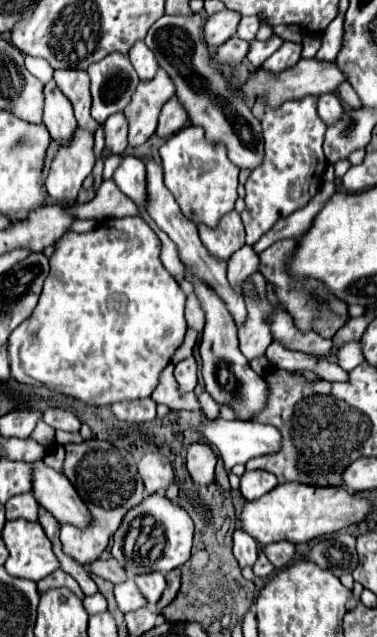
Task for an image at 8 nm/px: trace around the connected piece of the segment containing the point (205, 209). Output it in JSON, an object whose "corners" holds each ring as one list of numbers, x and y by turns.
{"corners":[[184,126,174,138,168,138,160,146,160,160,164,170,164,186,174,194,182,214,194,224,216,226,218,220,234,210,238,198,238,166,234,166,222,144,206,140,200,126]]}

